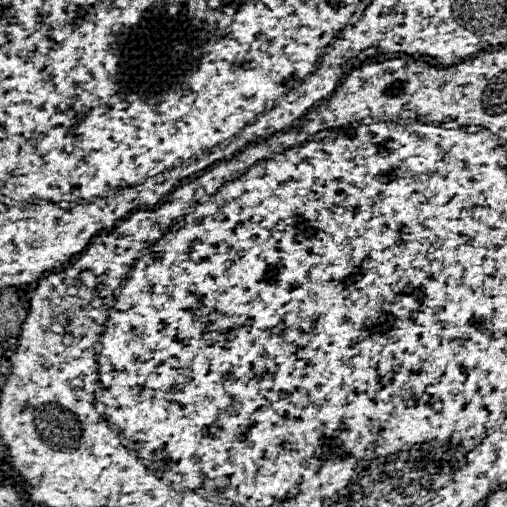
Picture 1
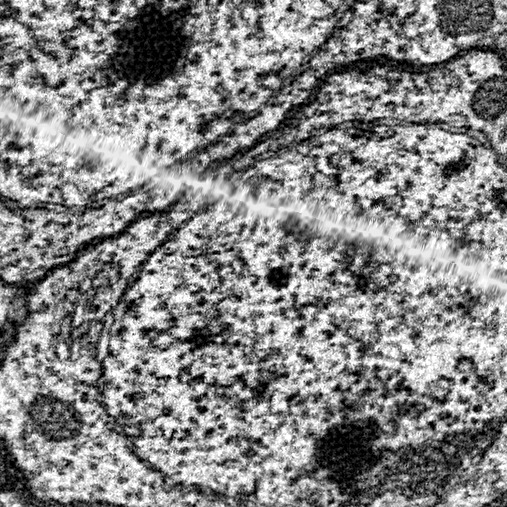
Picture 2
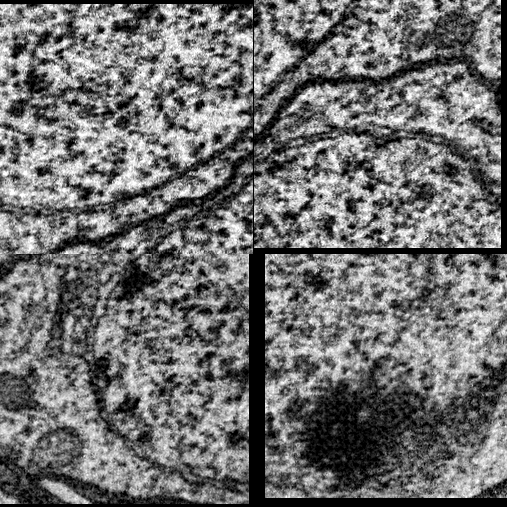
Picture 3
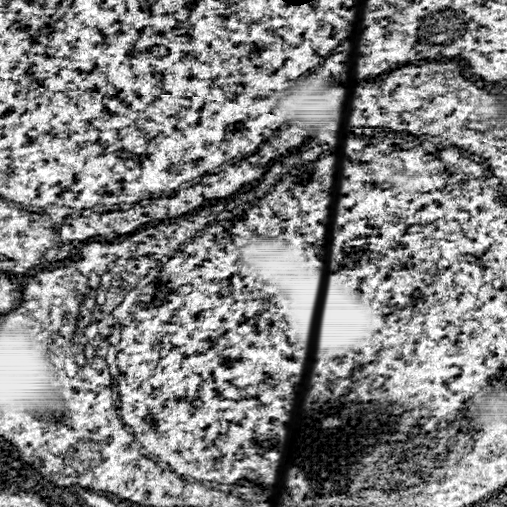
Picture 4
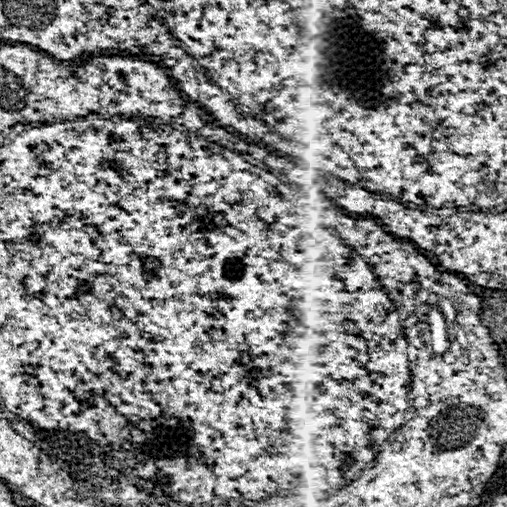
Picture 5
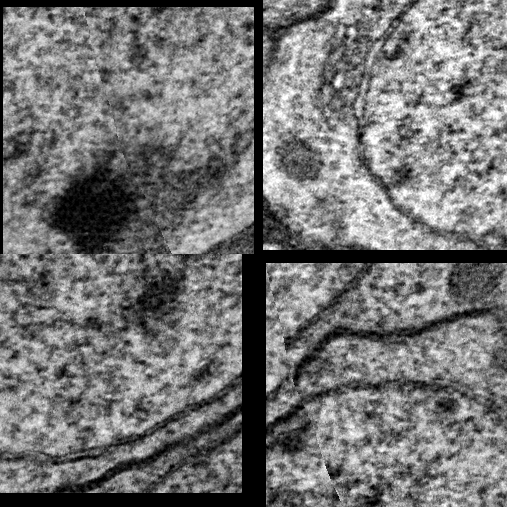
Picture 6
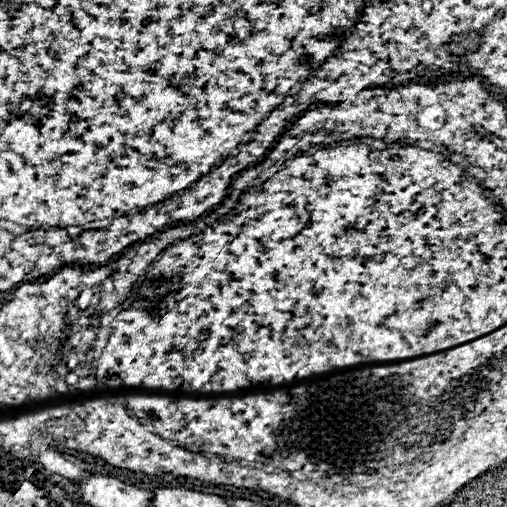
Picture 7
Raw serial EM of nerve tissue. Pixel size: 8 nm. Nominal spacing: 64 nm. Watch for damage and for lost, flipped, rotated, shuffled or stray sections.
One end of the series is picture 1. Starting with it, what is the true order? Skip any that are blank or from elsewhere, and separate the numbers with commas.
1, 5, 2, 6, 4, 3, 7

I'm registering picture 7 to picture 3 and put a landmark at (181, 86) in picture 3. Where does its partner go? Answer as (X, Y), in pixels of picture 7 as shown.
(177, 98)

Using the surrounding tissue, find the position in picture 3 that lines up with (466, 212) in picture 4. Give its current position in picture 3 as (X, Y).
(461, 206)

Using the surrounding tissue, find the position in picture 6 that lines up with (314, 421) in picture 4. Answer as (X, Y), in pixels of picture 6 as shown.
(82, 187)

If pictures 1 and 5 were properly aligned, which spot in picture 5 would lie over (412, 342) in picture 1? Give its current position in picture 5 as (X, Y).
(94, 336)

